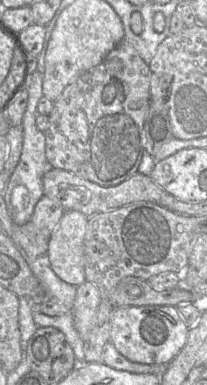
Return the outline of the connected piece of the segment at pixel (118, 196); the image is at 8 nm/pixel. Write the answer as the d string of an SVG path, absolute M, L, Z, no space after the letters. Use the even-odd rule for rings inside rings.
M51 168L43 177L43 194L57 200L65 211L77 210L89 217L95 213L111 211L136 202L151 201L158 203L168 193L150 175L135 173L116 186L101 186L71 171Z

